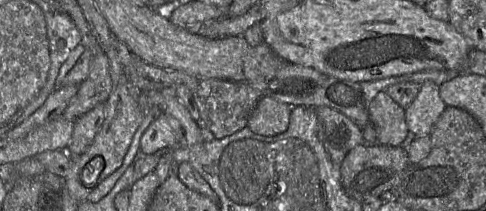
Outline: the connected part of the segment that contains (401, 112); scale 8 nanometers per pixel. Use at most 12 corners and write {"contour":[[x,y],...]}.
{"contour":[[385,90],[368,105],[377,143],[401,146],[406,109]]}

